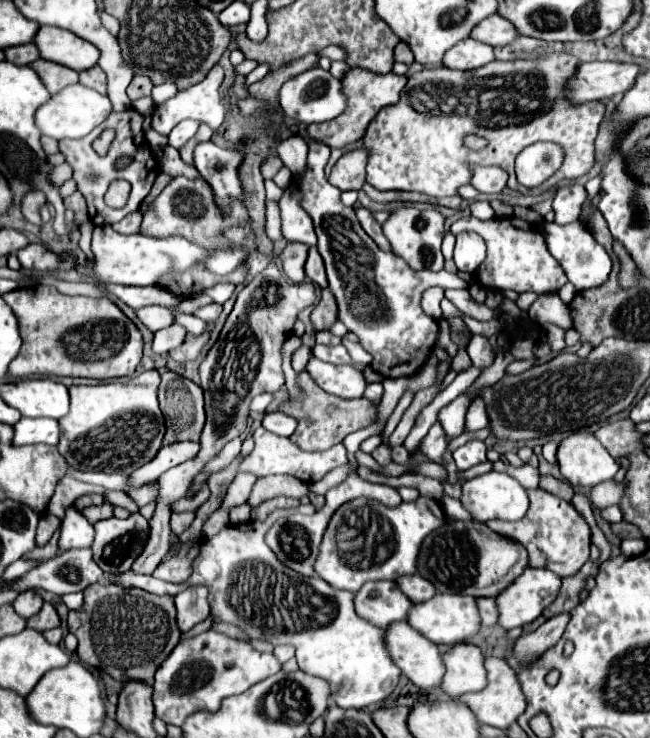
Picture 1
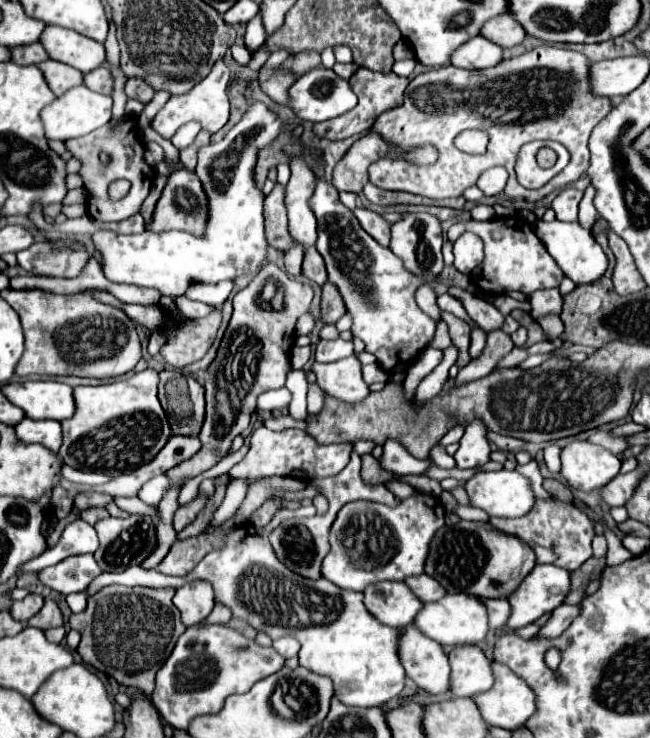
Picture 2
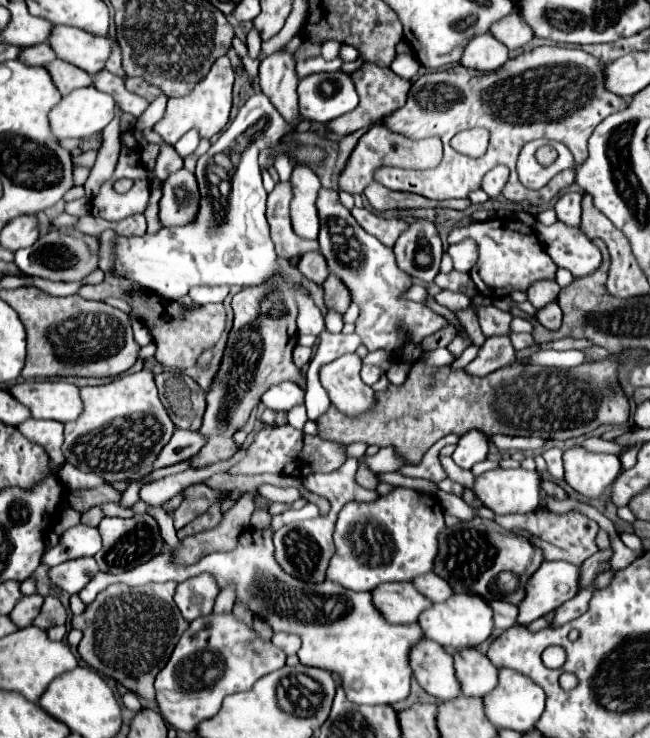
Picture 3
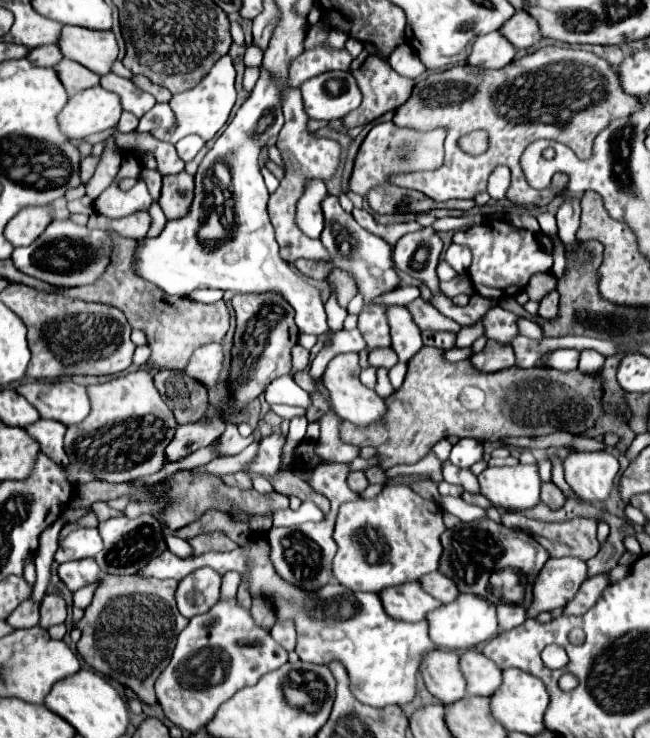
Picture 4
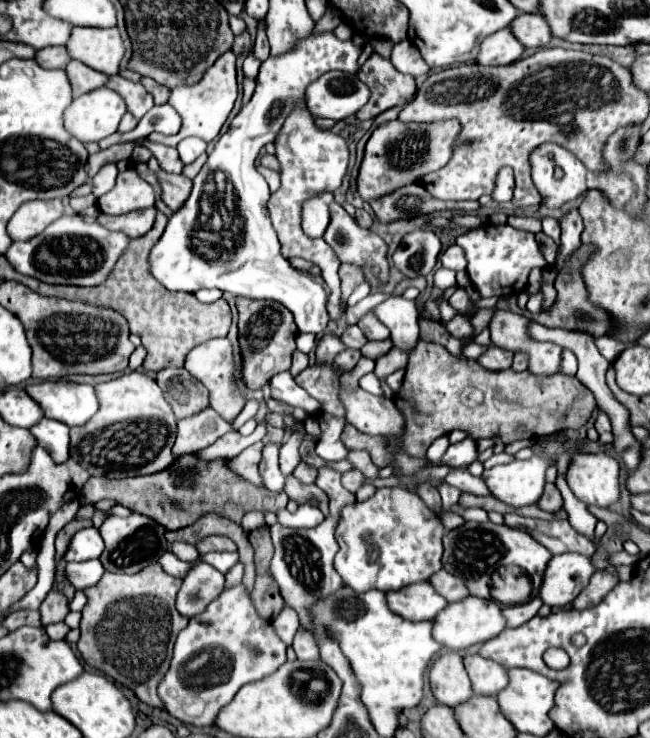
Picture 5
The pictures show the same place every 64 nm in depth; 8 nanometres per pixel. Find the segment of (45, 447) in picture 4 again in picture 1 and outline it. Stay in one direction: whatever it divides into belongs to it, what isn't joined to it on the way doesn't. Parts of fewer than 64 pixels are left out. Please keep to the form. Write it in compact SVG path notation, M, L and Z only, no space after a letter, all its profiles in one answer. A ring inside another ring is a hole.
M20 418L14 424L16 444L58 444L58 422L52 418Z

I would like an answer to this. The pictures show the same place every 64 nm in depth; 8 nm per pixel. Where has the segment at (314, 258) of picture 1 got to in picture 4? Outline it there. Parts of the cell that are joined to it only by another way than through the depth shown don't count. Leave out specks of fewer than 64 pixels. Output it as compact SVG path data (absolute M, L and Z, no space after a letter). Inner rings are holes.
M302 258L302 260L296 260L294 266L308 278L314 278L314 280L326 280L326 276L330 274L330 264L324 262L324 260L308 260L308 258Z

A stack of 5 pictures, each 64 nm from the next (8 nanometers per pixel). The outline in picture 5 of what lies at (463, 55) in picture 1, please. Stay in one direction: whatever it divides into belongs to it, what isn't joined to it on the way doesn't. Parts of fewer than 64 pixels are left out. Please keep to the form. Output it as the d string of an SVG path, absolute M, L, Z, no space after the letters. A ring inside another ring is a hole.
M508 28L498 30L490 36L486 36L480 42L480 52L476 56L476 64L482 66L506 66L516 62L522 56L524 48L520 42L510 34Z

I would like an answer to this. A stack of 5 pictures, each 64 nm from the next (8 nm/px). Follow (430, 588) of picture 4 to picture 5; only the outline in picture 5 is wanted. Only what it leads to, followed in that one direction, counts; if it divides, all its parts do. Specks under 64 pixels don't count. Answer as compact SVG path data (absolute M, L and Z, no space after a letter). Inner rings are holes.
M438 570L434 576L430 576L428 580L432 584L432 588L444 596L448 602L456 602L468 596L468 590L464 586L464 582L460 578L454 578L450 572L446 570Z

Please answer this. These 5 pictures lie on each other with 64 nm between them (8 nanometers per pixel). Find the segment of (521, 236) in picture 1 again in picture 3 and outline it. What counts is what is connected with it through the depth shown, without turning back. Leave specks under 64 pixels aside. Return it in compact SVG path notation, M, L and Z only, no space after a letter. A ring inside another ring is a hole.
M486 220L486 222L470 222L466 226L454 226L448 240L456 244L458 240L474 238L480 246L480 258L470 270L470 276L484 296L508 296L514 290L526 292L534 282L540 280L554 280L558 266L546 254L544 246L540 244L534 228L518 222L518 220Z

